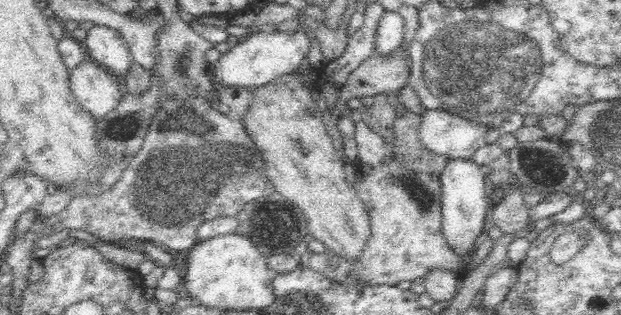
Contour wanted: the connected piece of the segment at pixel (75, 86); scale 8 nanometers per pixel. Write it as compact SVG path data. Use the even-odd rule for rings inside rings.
M87 59L70 70L69 87L77 104L95 120L112 113L125 93L117 76Z

